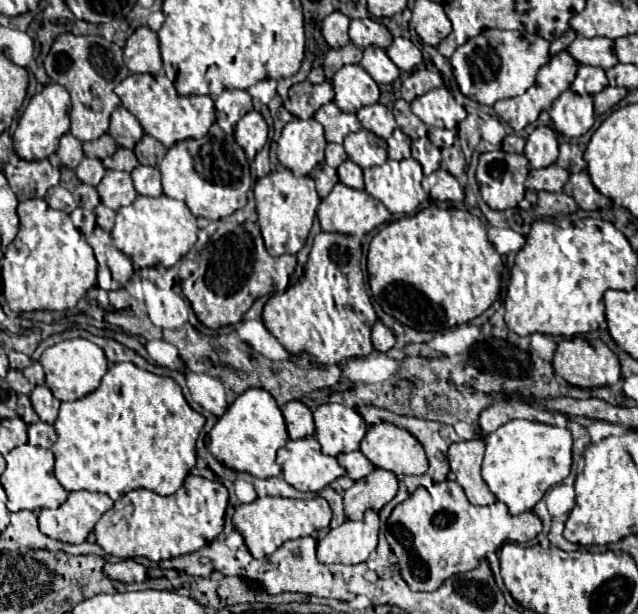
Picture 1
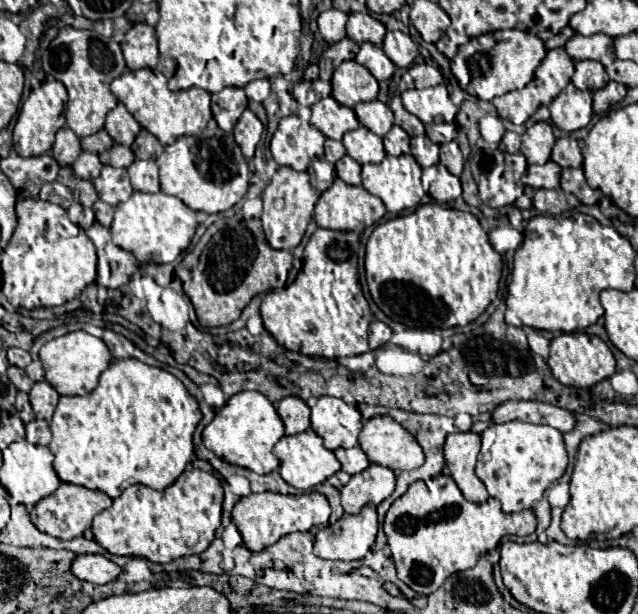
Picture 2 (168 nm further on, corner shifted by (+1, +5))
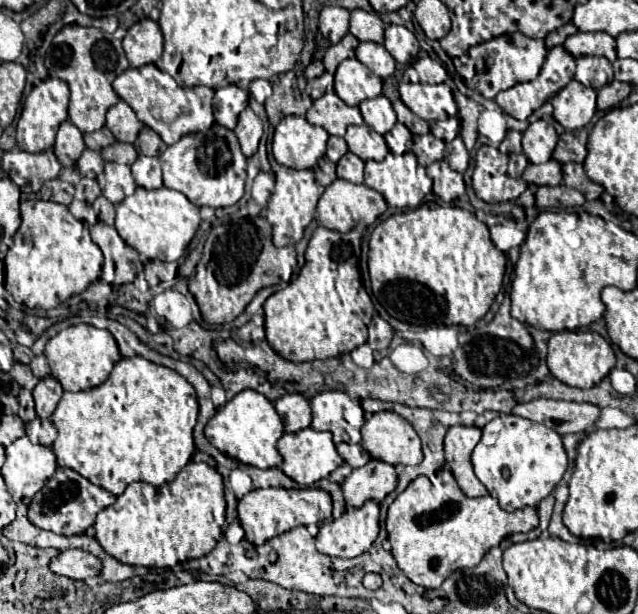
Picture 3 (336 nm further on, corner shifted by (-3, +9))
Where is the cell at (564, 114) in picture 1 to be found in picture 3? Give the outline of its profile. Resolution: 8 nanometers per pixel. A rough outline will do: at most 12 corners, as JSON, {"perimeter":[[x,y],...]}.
{"perimeter":[[572,80],[550,100],[566,130],[586,126],[596,90]]}

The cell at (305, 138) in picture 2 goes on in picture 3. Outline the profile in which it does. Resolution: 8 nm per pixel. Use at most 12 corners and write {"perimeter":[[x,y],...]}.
{"perimeter":[[302,116],[274,130],[278,164],[304,170],[326,154],[328,132]]}

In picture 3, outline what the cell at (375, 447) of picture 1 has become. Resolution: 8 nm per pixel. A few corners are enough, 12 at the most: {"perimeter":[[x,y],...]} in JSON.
{"perimeter":[[376,412],[362,426],[372,458],[420,464],[420,438],[394,412]]}

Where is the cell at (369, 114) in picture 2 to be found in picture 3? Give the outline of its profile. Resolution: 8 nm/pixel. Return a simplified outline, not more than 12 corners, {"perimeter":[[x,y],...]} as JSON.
{"perimeter":[[386,96],[364,100],[358,108],[378,134],[390,132],[396,112]]}

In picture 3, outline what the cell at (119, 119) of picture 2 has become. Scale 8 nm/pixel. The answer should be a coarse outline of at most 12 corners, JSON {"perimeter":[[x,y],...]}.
{"perimeter":[[124,100],[106,114],[120,142],[134,142],[144,124]]}

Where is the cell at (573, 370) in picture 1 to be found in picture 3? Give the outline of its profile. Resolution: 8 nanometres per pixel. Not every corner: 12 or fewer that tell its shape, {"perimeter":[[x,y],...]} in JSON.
{"perimeter":[[592,330],[548,340],[548,368],[564,384],[596,386],[614,368],[612,346]]}

